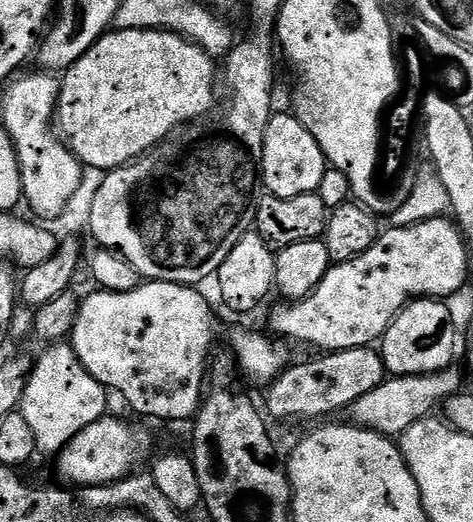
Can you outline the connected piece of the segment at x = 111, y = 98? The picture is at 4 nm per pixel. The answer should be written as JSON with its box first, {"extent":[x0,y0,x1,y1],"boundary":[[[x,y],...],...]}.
{"extent":[56,29,215,170],"boundary":[[[164,29],[107,31],[65,74],[66,82],[61,82],[56,106],[61,140],[87,170],[121,169],[159,148],[173,129],[200,120],[213,107],[214,65],[215,58],[178,33]]]}

